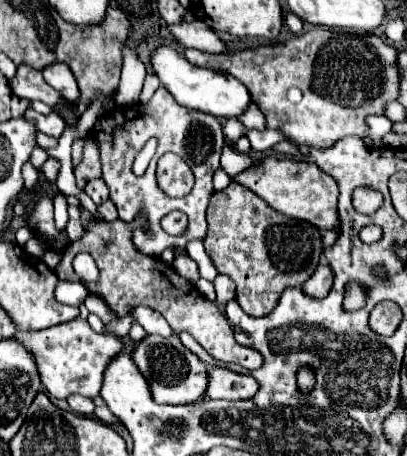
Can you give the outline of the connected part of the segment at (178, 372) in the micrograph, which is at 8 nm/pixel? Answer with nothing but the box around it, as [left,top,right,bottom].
[132,334,208,404]

